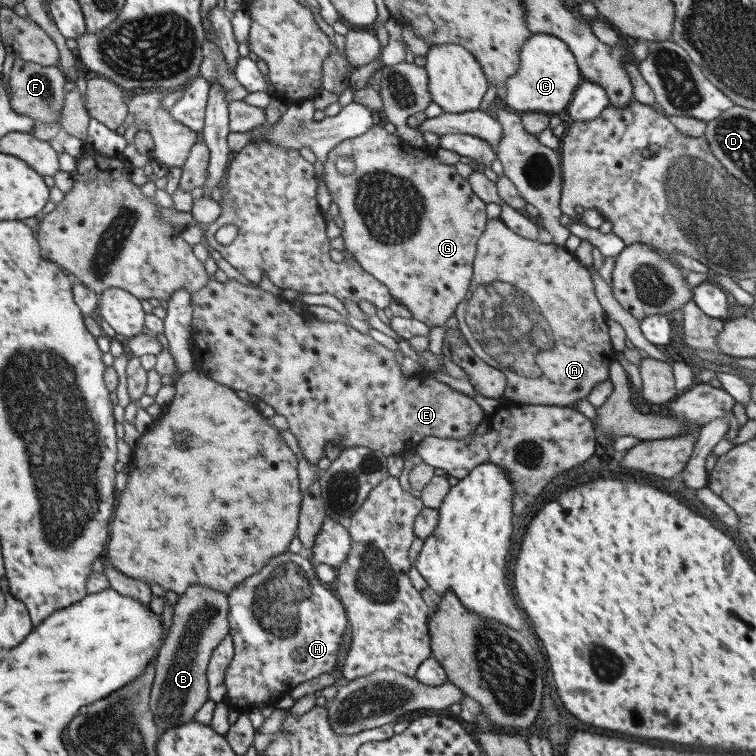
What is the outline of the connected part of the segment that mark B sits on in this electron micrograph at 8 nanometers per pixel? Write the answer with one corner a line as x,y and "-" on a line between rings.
190,585
174,606
172,626
155,660
155,679
149,705
160,732
195,720
198,709
209,699
207,668
214,649
229,635
229,595
204,586

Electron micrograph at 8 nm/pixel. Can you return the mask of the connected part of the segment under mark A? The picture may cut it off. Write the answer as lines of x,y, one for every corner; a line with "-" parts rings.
490,219
487,222
485,231
479,238
477,253
473,260
473,275
470,283
470,290
466,297
457,304
455,316
459,322
459,329
467,340
469,347
486,364
505,372
507,385
502,396
524,404
556,405
574,408
575,402
587,399
588,392
599,382
609,378
609,366
615,360
615,350
609,337
609,328
604,309
596,298
594,283
590,277
587,267
581,265
575,255
565,247
559,247
554,243
541,243
538,240
530,240
510,230
501,219

